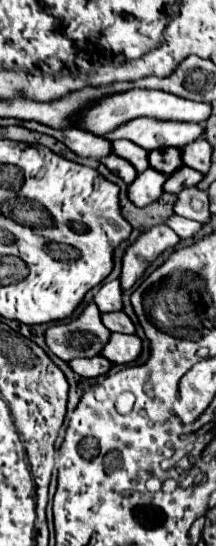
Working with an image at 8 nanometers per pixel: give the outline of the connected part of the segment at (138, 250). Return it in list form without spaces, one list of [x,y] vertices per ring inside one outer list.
[[[167,225],[151,227],[149,231],[145,231],[143,235],[139,235],[137,241],[133,241],[125,249],[125,253],[123,253],[121,275],[119,275],[121,287],[123,289],[131,289],[133,283],[149,267],[149,263],[155,261],[165,249],[175,247],[177,243],[179,243],[179,237]]]

